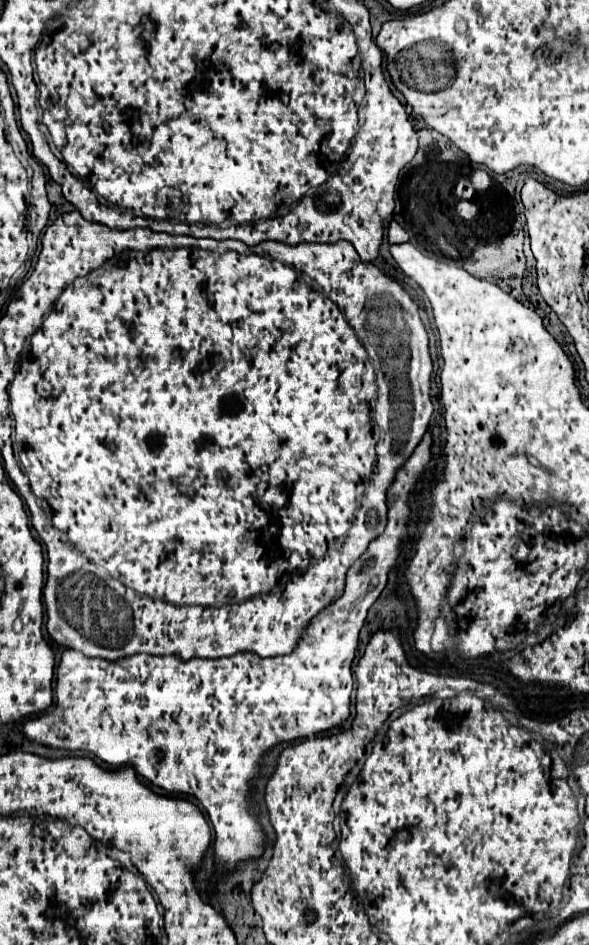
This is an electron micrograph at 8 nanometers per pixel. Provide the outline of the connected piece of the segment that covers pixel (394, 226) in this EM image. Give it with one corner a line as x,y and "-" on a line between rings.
392,221
388,227
388,241
394,245
394,243
406,243
408,239
410,239
408,233
396,221

